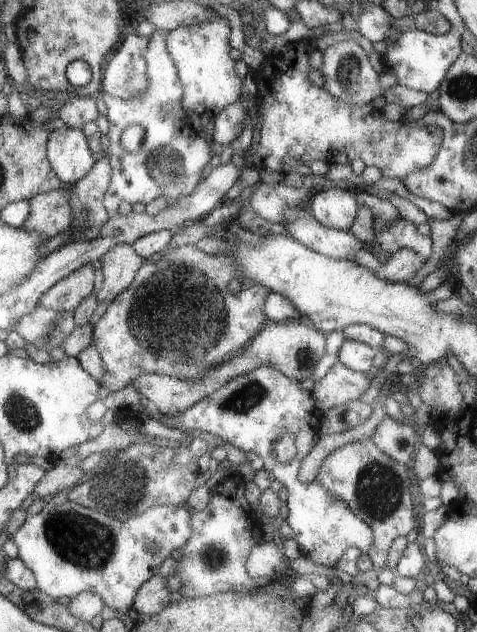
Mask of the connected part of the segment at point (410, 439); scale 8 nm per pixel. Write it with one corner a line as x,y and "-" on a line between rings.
387,416
375,429
372,439
381,452
399,464
409,466
417,440
412,425
394,421

